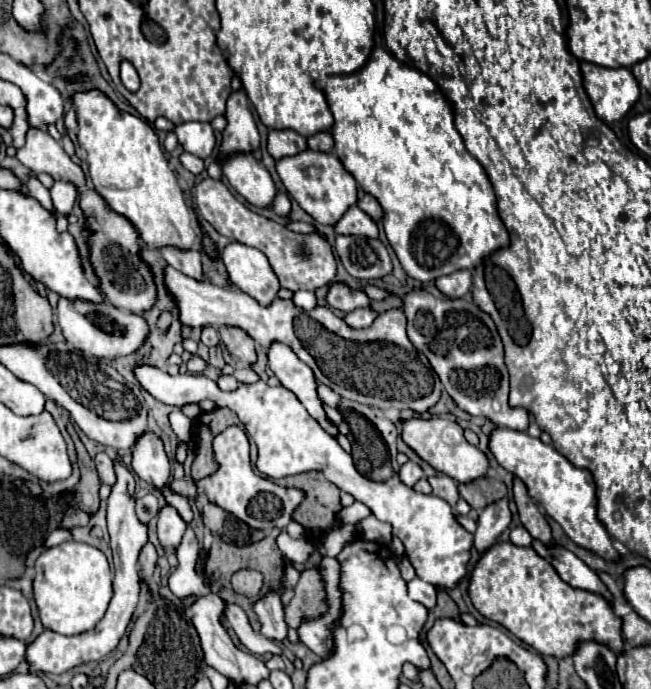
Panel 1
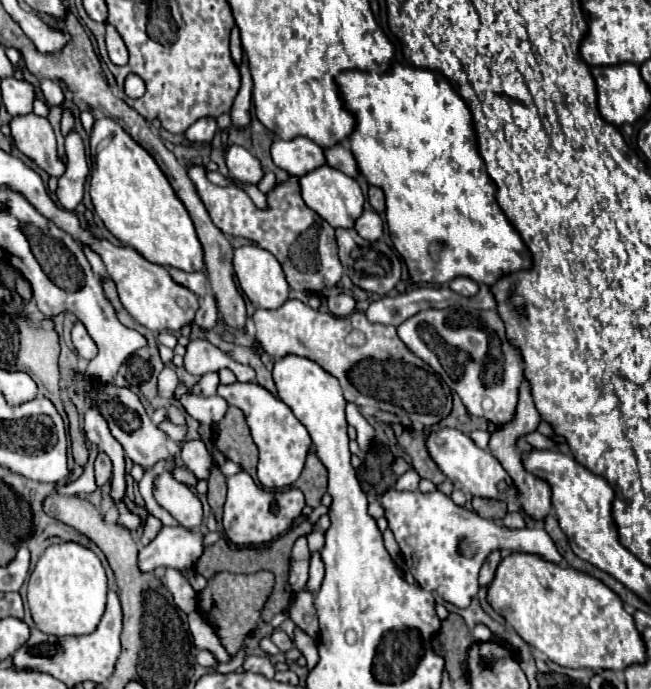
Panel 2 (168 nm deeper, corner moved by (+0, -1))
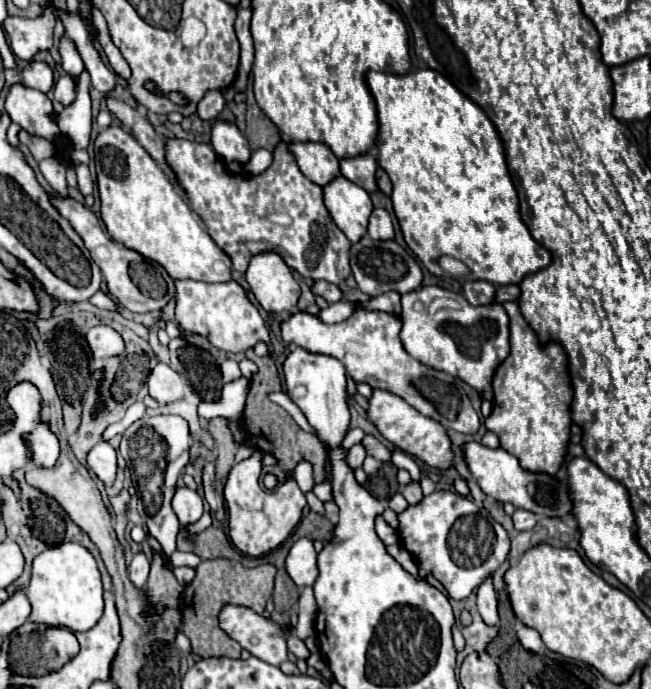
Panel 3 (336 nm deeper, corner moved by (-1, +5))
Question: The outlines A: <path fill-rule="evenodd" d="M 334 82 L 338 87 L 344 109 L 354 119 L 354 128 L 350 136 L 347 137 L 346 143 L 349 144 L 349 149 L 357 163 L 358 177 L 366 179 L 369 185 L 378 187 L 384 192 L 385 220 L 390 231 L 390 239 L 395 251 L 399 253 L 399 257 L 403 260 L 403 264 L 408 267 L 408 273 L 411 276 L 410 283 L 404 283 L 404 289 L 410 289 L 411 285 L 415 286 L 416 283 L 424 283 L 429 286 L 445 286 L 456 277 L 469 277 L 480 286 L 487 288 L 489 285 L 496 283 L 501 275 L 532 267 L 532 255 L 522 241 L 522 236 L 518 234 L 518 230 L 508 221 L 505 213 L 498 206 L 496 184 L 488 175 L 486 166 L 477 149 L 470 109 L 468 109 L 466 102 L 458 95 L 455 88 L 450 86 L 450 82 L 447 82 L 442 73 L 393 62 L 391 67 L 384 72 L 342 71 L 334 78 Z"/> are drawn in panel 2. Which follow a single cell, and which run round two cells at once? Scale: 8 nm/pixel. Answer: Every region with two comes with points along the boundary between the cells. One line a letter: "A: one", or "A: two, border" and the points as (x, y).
A: one

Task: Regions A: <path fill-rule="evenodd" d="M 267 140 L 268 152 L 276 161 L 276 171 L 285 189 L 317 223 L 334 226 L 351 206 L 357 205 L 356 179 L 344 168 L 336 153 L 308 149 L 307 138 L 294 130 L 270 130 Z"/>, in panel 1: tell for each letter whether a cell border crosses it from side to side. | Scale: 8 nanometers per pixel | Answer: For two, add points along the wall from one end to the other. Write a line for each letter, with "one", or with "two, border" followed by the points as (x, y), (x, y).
A: two, border (307, 149), (295, 155), (281, 157), (276, 161)

